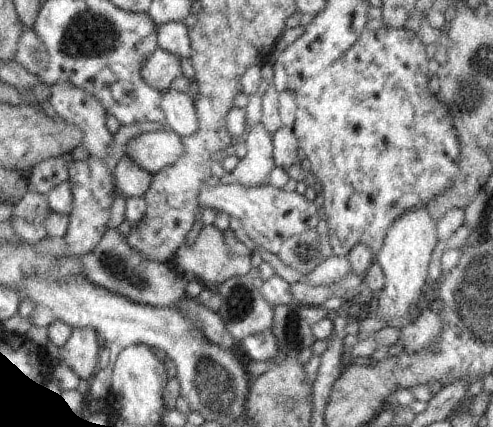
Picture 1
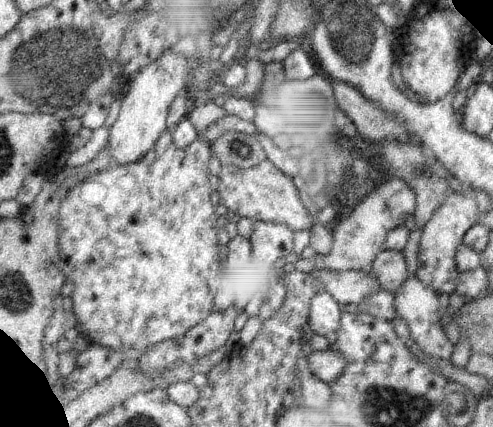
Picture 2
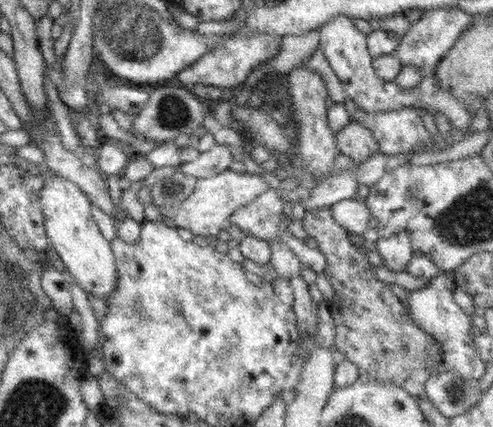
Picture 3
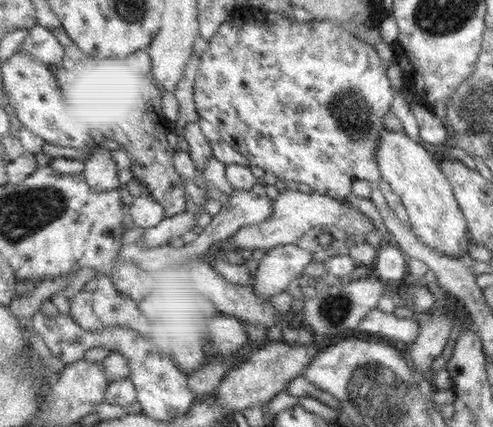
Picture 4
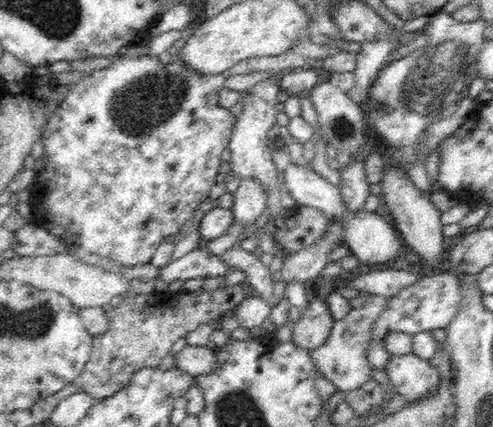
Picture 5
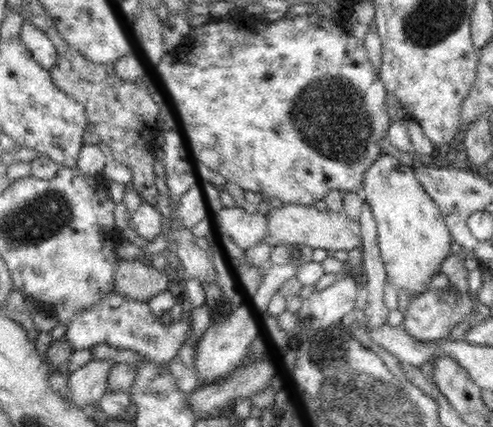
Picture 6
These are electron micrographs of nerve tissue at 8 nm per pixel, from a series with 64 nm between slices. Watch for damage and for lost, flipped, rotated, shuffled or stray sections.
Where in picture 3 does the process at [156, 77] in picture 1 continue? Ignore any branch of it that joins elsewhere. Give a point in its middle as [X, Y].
[394, 251]

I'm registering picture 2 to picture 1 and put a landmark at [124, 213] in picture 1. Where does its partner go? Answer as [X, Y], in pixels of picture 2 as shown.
[409, 232]

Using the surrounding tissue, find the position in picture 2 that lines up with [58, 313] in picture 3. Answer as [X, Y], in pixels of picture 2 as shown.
[78, 120]

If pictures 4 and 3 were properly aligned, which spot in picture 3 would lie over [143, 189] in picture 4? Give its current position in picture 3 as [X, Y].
[353, 238]

